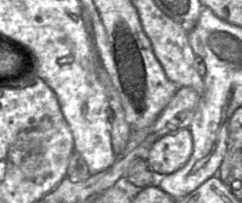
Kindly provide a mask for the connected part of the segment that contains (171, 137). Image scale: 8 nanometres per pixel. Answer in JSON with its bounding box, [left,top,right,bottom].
[145,128,193,177]

